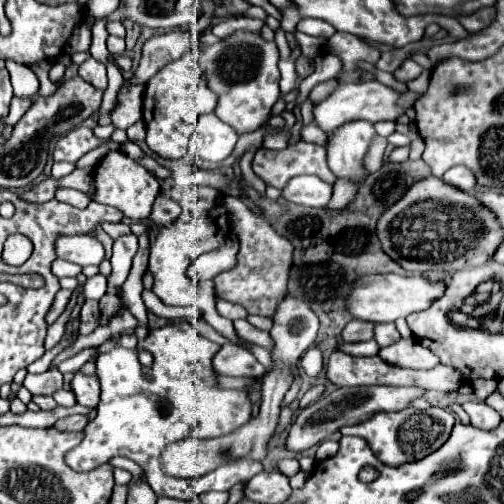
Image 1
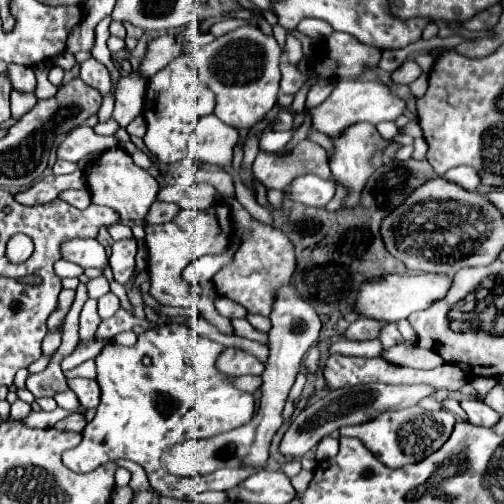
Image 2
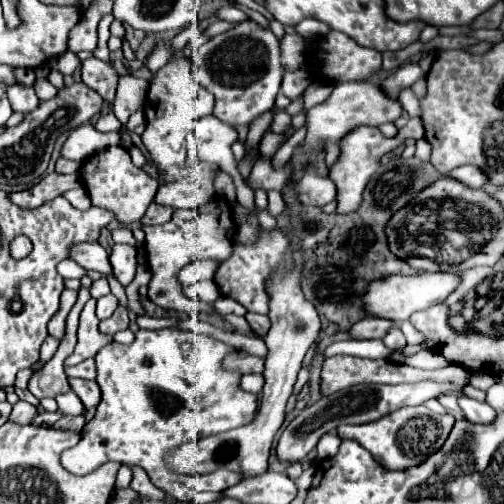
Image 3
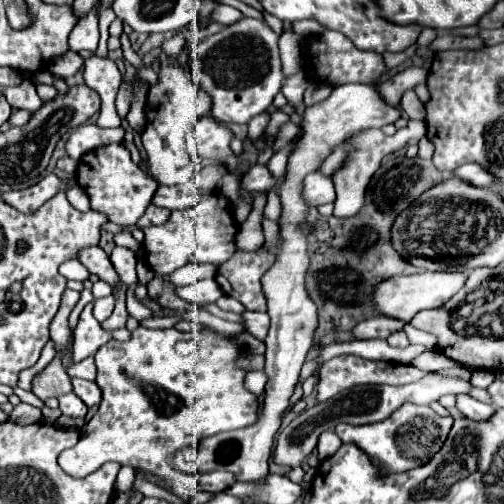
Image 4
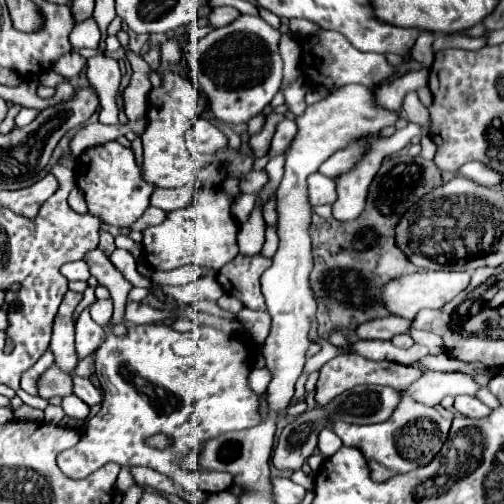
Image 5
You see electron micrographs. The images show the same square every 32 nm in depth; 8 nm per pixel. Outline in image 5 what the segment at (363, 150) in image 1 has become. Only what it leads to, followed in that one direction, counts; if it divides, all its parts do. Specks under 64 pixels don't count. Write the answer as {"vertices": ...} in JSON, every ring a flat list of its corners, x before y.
{"vertices":[[410,122,406,128,396,130,394,136,390,136,390,138,382,138,380,134,368,136,368,140,370,140,370,144,372,144,372,146,370,146,370,152,362,158,362,162,358,162,358,166,356,166,354,170,342,174,342,176,336,180,336,184,338,184,338,200,332,204,332,214,334,214,334,218,340,220,340,222,356,220,356,218,362,214,362,210,364,210,364,204,366,204,366,198,368,198,368,188,370,188,370,184,372,184,376,172,380,170,380,164,382,164,384,156,386,156,386,154,392,154,392,152,396,152,396,150,402,150,412,138,420,138,420,134,422,134,420,126,416,126,416,124]]}

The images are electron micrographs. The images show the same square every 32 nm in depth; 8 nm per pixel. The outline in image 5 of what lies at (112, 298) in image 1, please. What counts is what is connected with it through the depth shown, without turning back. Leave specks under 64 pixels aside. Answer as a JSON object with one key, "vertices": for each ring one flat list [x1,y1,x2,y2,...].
{"vertices":[[108,298,108,300,96,300,96,302,90,306,90,316,92,316,92,320,94,320,96,324,100,324,100,326,108,324,108,320,112,318,112,312,114,312,114,308,112,308,112,300,110,300,110,298]]}

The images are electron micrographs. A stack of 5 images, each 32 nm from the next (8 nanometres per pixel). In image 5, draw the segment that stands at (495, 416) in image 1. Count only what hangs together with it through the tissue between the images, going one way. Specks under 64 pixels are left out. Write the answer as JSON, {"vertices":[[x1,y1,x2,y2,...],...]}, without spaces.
{"vertices":[[456,396,454,398,454,408,460,412,460,414,464,414,464,416,468,416,468,418,484,418,484,416,488,416,492,410,486,406,486,404,482,404,478,398,474,398,474,396]]}

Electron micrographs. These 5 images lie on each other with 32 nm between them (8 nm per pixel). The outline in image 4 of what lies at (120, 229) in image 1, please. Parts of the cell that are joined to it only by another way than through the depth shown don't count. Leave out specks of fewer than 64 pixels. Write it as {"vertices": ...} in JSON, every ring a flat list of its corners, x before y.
{"vertices":[[128,230,118,232,118,234,114,236,114,242,116,242,118,246,126,246,126,248,130,248,130,250,138,250,138,244,136,244,136,240,132,238,132,234,130,234]]}

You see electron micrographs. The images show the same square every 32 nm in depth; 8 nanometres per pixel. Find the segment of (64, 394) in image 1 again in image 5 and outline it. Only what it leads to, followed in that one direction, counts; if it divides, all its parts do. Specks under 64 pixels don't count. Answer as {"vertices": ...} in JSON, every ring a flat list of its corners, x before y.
{"vertices":[[74,394,62,398,62,408,64,408,66,416,70,416,74,420,86,420,88,414,90,414,90,406,84,404,84,402,80,402]]}

